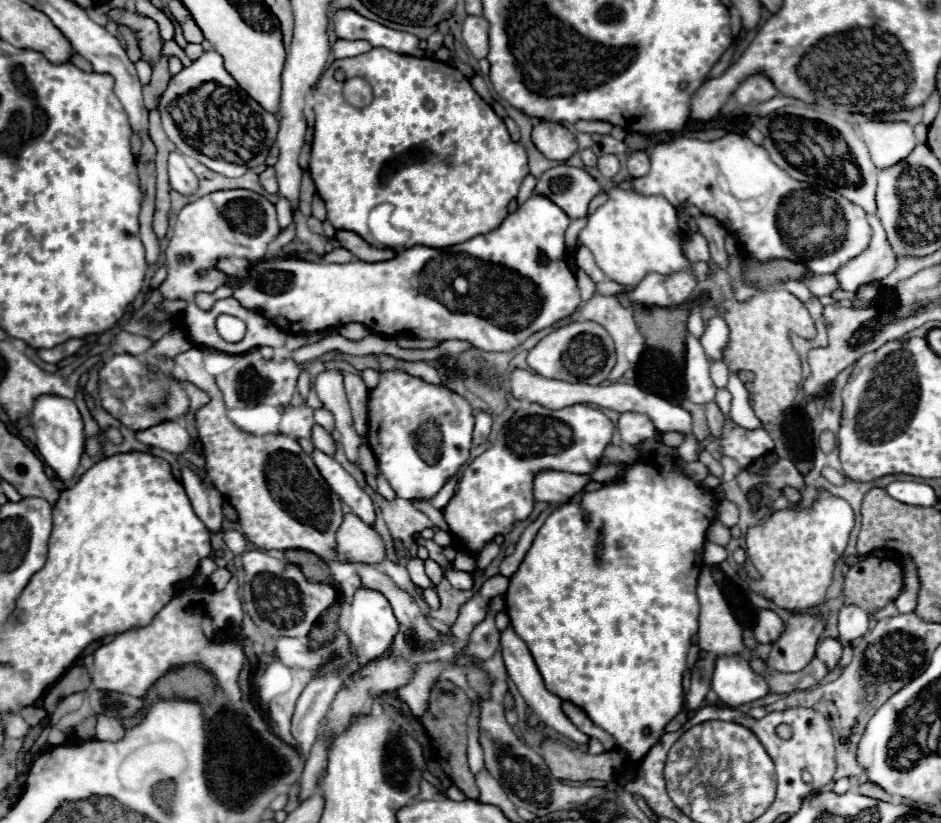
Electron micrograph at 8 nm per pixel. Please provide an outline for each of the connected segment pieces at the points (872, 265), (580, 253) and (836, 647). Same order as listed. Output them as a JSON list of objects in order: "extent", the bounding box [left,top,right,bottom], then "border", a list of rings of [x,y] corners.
[{"extent":[836,215,896,293],"border":[[[868,215],[868,223],[872,227],[870,245],[866,247],[866,251],[862,251],[858,257],[850,259],[836,271],[838,287],[844,291],[856,293],[860,285],[882,281],[896,267],[896,255],[892,253],[892,247],[878,217]]]},{"extent":[576,243,606,283],"border":[[[580,243],[578,249],[576,249],[576,263],[578,263],[578,267],[580,267],[582,271],[586,271],[586,273],[590,275],[590,279],[592,279],[594,283],[600,283],[600,281],[606,279],[606,275],[602,273],[602,269],[596,265],[590,249],[584,247],[582,243]]]},{"extent":[816,637,842,669],"border":[[[824,637],[818,641],[818,649],[816,649],[816,657],[822,659],[828,669],[834,669],[838,659],[842,657],[842,645],[838,639],[832,639],[832,637]]]}]

